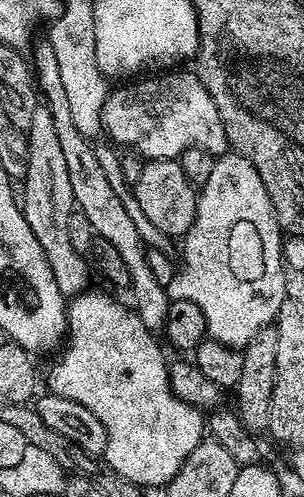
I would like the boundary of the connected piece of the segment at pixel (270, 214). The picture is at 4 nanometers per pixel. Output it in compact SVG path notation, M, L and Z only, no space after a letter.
M228 151L223 156L217 156L214 163L214 171L210 171L210 179L206 179L206 183L199 190L196 198L196 218L190 227L190 231L184 234L182 244L184 244L184 266L180 265L175 270L173 281L169 283L167 291L175 300L190 299L190 303L198 303L198 307L202 307L202 315L206 315L206 327L208 328L207 336L218 343L226 343L230 347L243 350L248 345L254 335L258 335L258 331L269 328L275 322L276 316L280 314L282 303L287 298L286 283L284 282L284 261L281 257L282 230L276 221L276 212L270 203L270 195L266 191L266 187L262 183L262 175L258 175L258 171L254 167L254 163L250 163L250 159L246 159L235 151Z

